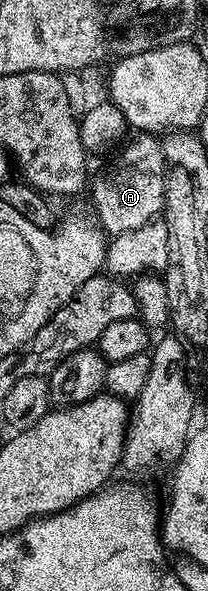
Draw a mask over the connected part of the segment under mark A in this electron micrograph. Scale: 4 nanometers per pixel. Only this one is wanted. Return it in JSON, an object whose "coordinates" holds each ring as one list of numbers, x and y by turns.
{"coordinates":[[145,132,134,137,138,138,130,138,95,178,93,175,88,190,88,194,94,197,97,225,110,236,132,232,132,228,155,221,166,205,166,157,162,142,155,135]]}

